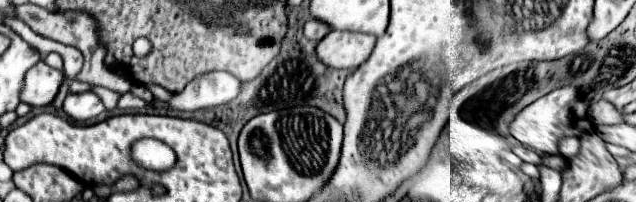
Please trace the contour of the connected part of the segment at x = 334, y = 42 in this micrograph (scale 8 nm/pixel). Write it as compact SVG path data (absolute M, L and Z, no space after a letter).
M330 31L316 47L316 55L328 67L358 69L372 53L376 37L354 31Z

